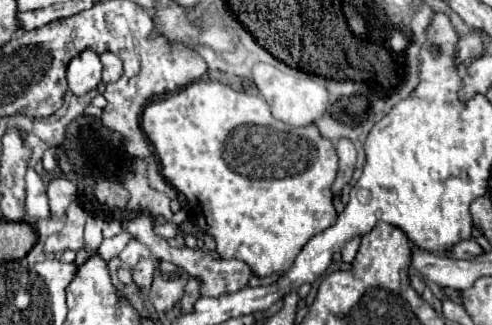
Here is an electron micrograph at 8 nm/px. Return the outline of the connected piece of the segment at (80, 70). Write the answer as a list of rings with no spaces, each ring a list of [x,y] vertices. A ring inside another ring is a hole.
[[[83,51],[67,67],[67,83],[75,95],[93,91],[101,81],[101,61],[93,51]]]

